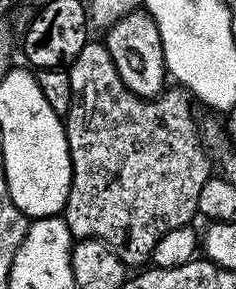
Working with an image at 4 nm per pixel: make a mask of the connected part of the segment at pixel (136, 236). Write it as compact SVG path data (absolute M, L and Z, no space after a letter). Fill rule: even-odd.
M87 40L86 45L80 47L80 55L76 55L76 59L70 62L68 72L72 83L72 107L66 112L64 124L66 138L68 139L68 151L70 152L74 170L72 171L72 183L70 184L64 210L66 226L70 228L71 238L94 238L104 242L127 267L145 266L150 261L150 256L156 247L156 243L160 243L160 239L164 235L168 235L168 231L179 229L193 222L193 217L196 217L198 213L200 187L204 187L206 180L212 176L212 157L204 144L204 137L200 132L200 121L198 125L193 111L190 110L191 94L181 87L170 87L158 97L149 99L138 97L132 91L128 91L128 87L124 87L124 83L116 71L116 63L112 63L112 55L106 50L106 46L101 40Z

